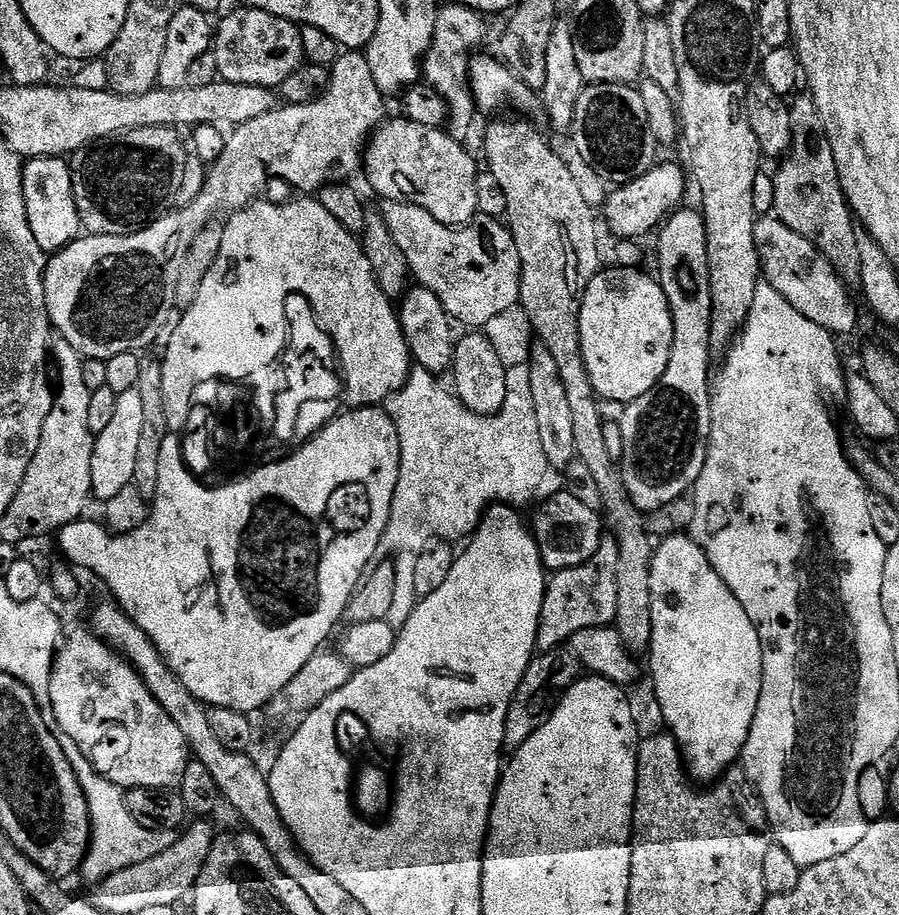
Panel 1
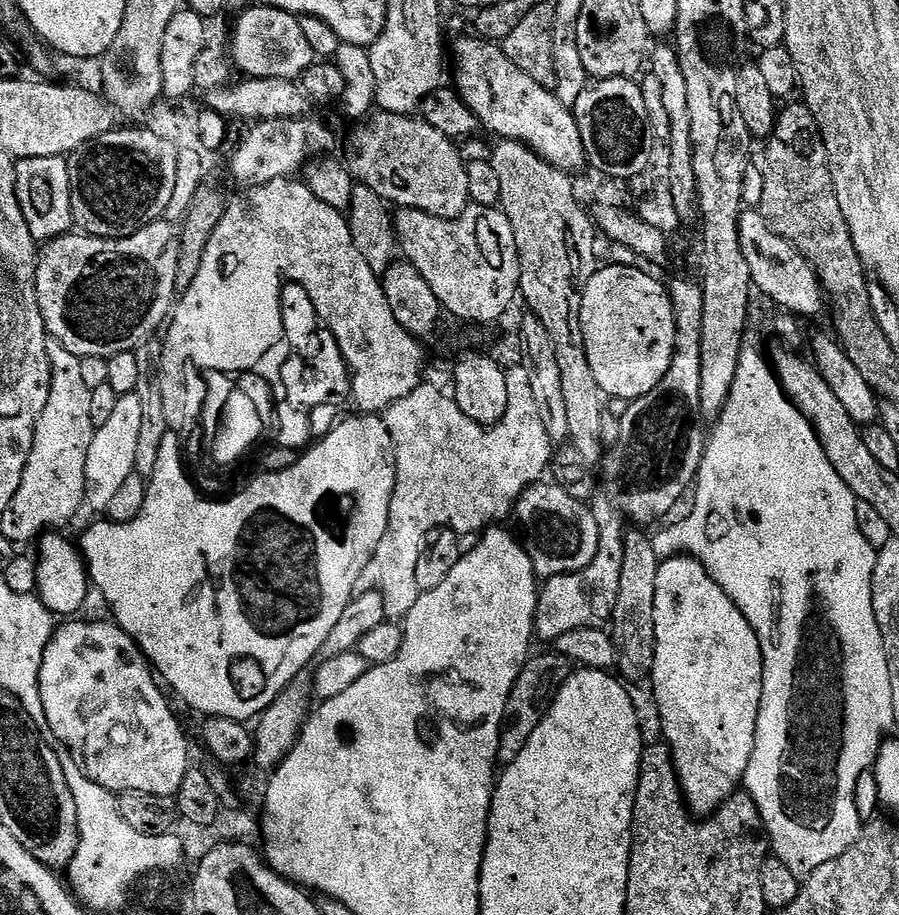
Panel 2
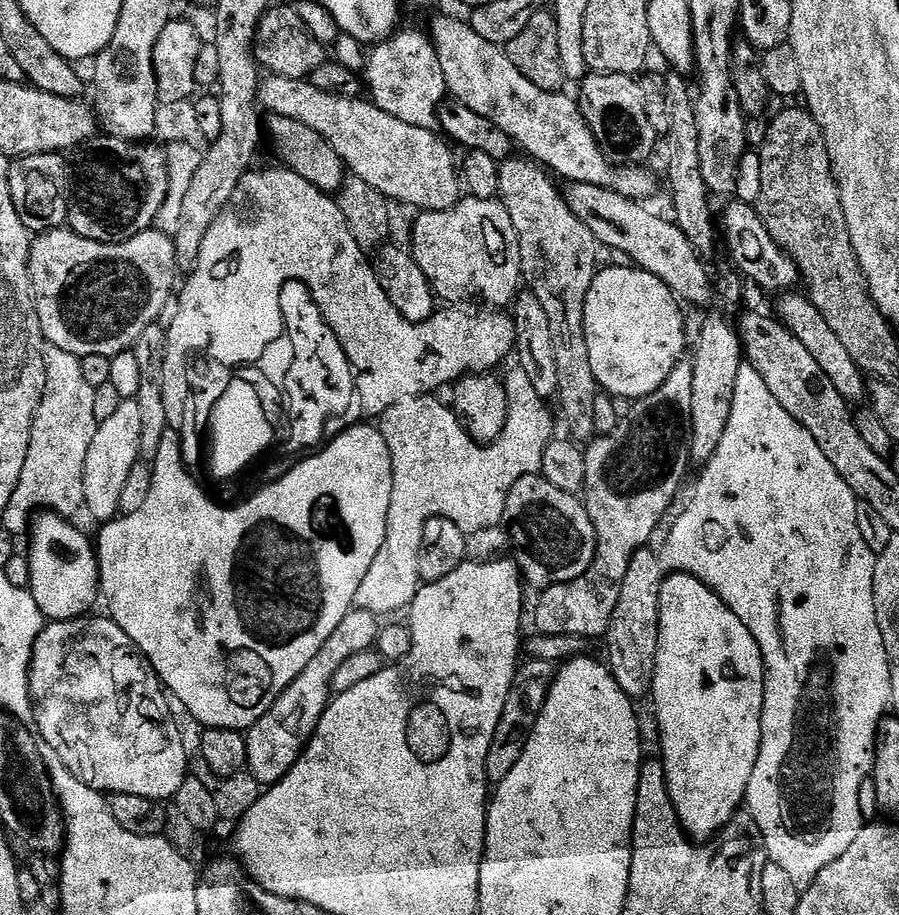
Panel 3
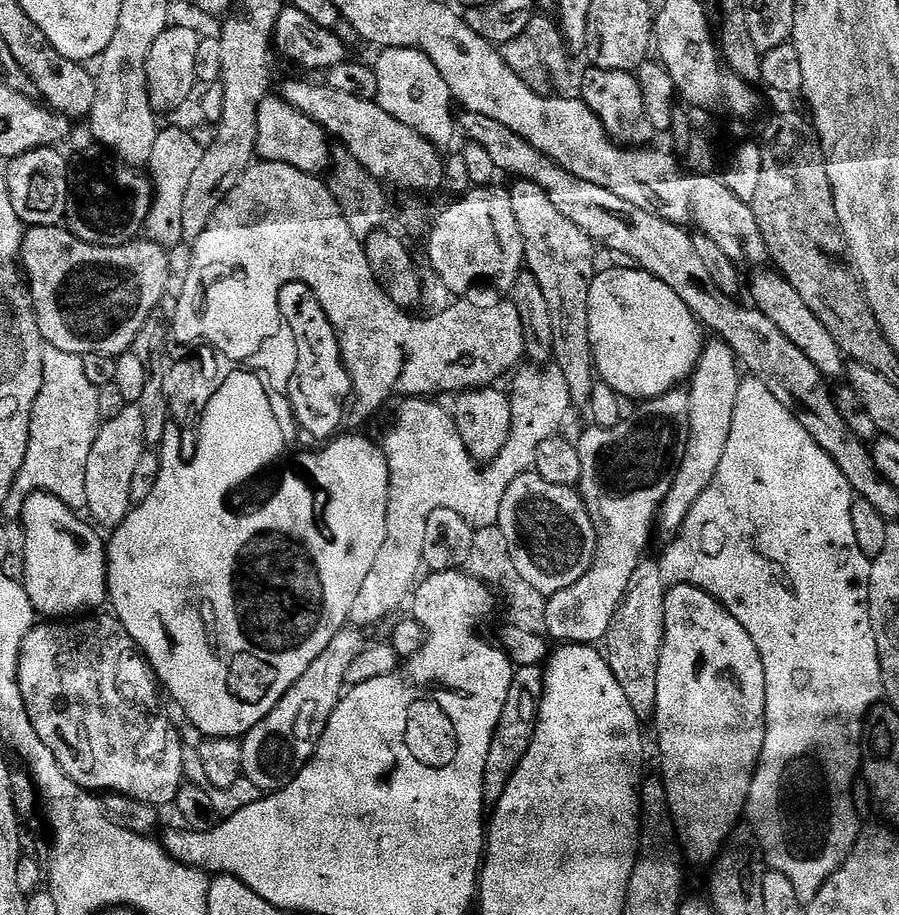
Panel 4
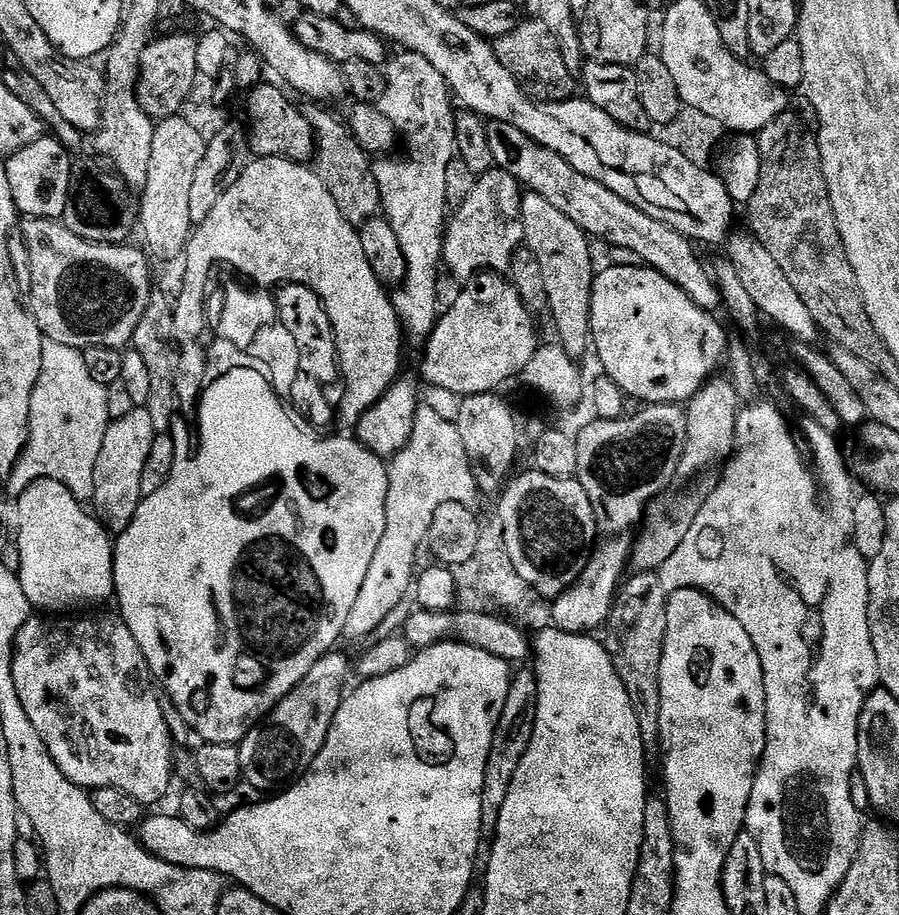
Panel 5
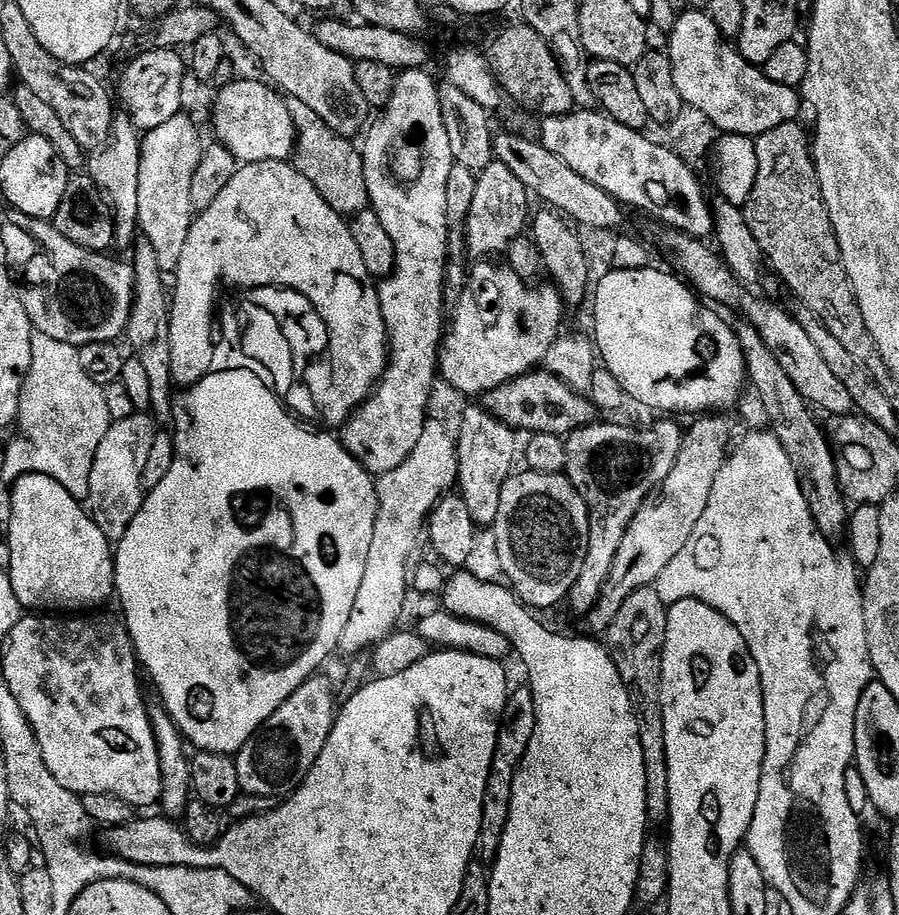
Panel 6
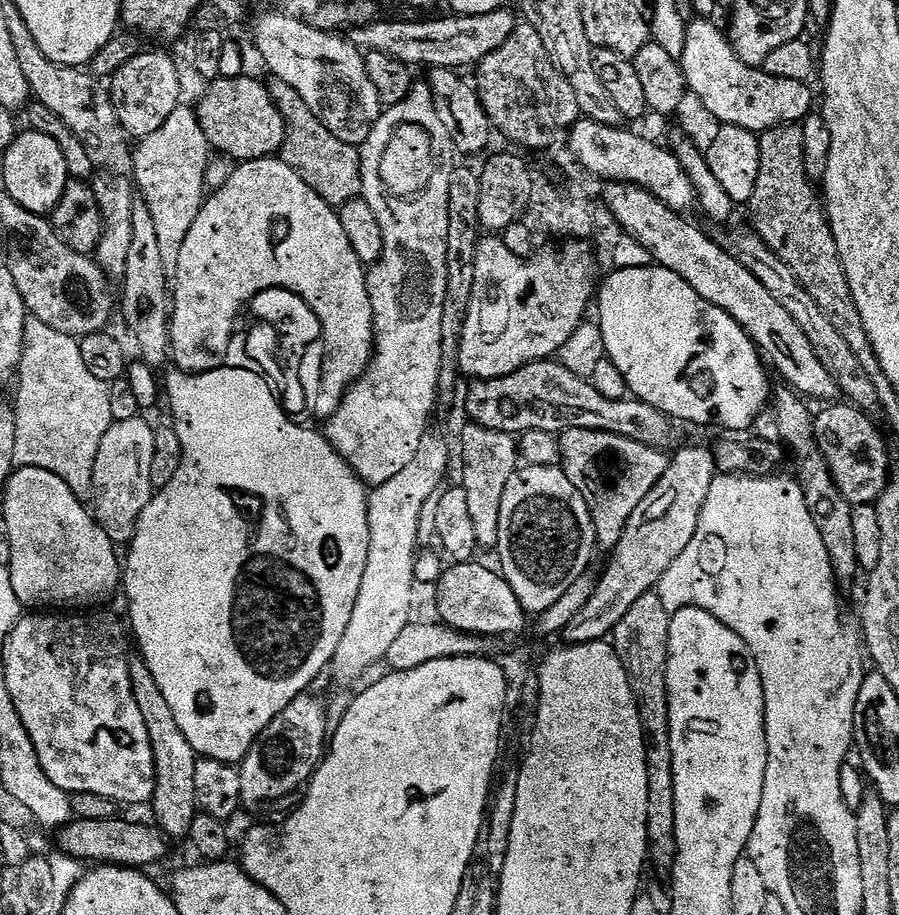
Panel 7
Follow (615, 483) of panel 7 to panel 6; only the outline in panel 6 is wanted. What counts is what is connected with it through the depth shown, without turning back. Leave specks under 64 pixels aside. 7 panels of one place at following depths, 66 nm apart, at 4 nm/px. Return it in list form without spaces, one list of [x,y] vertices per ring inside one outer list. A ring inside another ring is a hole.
[[[660,418],[653,428],[644,428],[639,432],[636,428],[623,428],[620,424],[600,424],[593,422],[582,428],[575,428],[568,433],[568,466],[566,475],[570,483],[578,490],[578,494],[586,502],[590,518],[590,546],[586,554],[586,562],[582,562],[582,574],[578,574],[578,582],[568,591],[566,604],[576,612],[588,612],[600,600],[600,595],[608,588],[610,568],[614,566],[614,558],[618,548],[622,546],[622,538],[626,538],[626,530],[638,514],[642,502],[657,486],[674,470],[674,462],[678,462],[682,428],[675,424],[675,419]]]

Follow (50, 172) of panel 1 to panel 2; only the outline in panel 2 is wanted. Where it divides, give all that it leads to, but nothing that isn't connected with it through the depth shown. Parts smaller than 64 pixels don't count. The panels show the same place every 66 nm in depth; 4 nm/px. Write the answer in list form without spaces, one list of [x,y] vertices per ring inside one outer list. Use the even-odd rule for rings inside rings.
[[[63,156],[50,158],[26,158],[16,160],[16,193],[30,226],[30,234],[38,242],[57,240],[73,227],[72,191],[70,190],[70,170],[68,161]]]

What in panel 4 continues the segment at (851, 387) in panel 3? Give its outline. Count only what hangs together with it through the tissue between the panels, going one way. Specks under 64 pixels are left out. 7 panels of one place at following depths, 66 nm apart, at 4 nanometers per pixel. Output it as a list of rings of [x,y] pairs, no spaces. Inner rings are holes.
[[[768,270],[753,271],[756,273],[752,281],[749,284],[747,281],[747,291],[748,288],[752,291],[751,303],[762,314],[766,314],[766,318],[770,318],[770,322],[774,322],[774,326],[778,326],[778,330],[782,330],[782,334],[794,342],[794,346],[798,346],[798,350],[802,350],[802,354],[806,354],[806,358],[810,358],[810,362],[814,362],[814,366],[818,366],[820,373],[829,381],[835,382],[839,376],[841,379],[846,372],[846,353],[838,346],[838,342],[834,342],[830,330],[826,330],[826,326],[822,326],[822,321],[814,315],[814,310],[802,302],[798,290],[790,286],[786,277],[775,270],[764,271]]]

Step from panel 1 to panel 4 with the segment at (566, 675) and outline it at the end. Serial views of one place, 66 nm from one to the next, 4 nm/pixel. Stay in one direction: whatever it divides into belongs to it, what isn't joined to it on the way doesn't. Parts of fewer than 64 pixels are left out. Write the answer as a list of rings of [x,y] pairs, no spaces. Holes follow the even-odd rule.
[[[522,666],[513,671],[510,694],[506,694],[506,706],[502,706],[502,718],[498,718],[498,726],[494,730],[494,738],[490,742],[490,754],[486,754],[485,805],[494,806],[500,801],[514,770],[518,770],[518,766],[534,738],[536,719],[540,713],[540,703],[543,697],[543,667]]]

